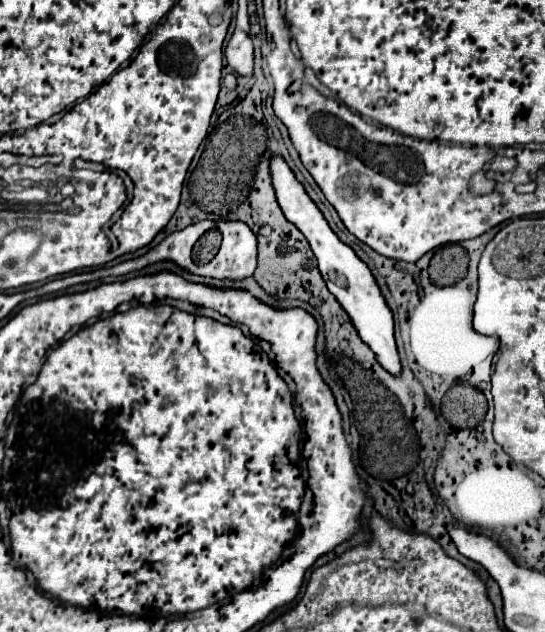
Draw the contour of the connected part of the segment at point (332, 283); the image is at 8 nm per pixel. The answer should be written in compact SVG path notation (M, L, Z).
M274 154L270 158L270 176L272 176L272 186L276 190L276 198L278 198L278 204L284 212L284 216L294 226L298 226L298 230L306 236L314 256L318 258L318 268L326 280L330 292L336 296L336 300L342 304L342 308L350 314L350 320L356 326L360 338L372 348L378 362L386 370L390 370L392 374L398 374L400 372L400 360L398 360L396 342L394 342L392 312L386 306L384 296L382 296L370 268L356 256L356 252L350 246L342 244L342 240L332 232L326 218L322 216L322 212L312 202L312 198L308 196L304 186L296 180L294 172L290 170L290 166L284 162L284 158L280 154Z

